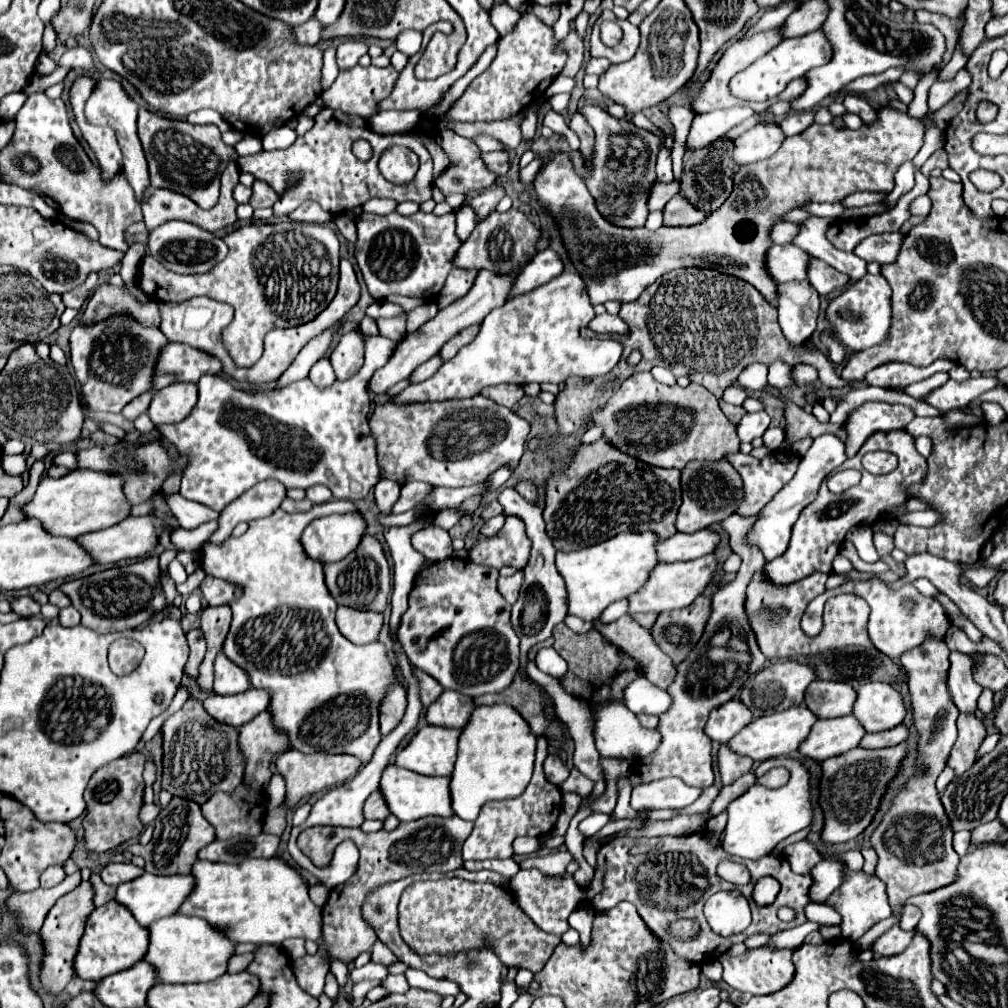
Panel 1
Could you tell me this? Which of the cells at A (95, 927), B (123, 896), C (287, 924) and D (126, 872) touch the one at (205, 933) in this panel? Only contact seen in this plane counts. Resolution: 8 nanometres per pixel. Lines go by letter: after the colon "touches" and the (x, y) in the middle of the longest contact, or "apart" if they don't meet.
A: touches (148, 942)
B: touches (161, 917)
C: touches (209, 924)
D: apart

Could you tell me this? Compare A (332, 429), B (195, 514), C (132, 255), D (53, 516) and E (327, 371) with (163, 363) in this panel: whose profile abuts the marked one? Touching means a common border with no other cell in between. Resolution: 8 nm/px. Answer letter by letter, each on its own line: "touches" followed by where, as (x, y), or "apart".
A: touches (208, 374)
B: apart
C: apart
D: apart
E: apart

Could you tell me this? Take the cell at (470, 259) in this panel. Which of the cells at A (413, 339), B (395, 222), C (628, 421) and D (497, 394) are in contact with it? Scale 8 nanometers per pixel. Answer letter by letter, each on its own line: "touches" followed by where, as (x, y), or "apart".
A: touches (495, 272)
B: touches (454, 254)
C: apart
D: apart

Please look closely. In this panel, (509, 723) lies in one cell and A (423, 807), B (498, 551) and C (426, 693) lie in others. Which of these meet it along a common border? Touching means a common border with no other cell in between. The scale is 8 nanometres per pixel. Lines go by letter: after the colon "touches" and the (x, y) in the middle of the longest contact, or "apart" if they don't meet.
A: touches (450, 796)
B: apart
C: apart

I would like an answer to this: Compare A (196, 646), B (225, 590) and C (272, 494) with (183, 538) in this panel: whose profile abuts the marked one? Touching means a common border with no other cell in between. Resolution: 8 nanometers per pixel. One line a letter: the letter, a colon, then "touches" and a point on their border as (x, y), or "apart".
A: apart
B: apart
C: touches (215, 530)

